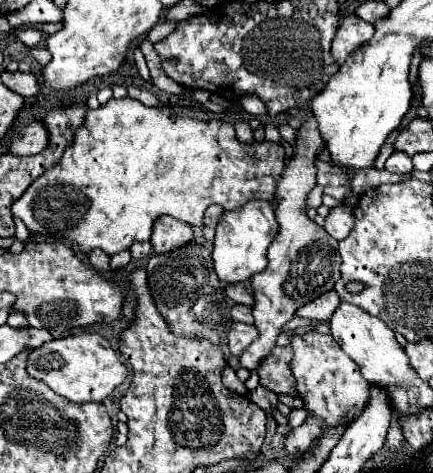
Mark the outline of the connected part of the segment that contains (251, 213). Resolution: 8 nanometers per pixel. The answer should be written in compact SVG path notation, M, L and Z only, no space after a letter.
M249 201L245 207L235 211L223 211L213 241L213 267L225 285L251 279L251 275L267 267L267 247L277 235L277 221L269 201Z

